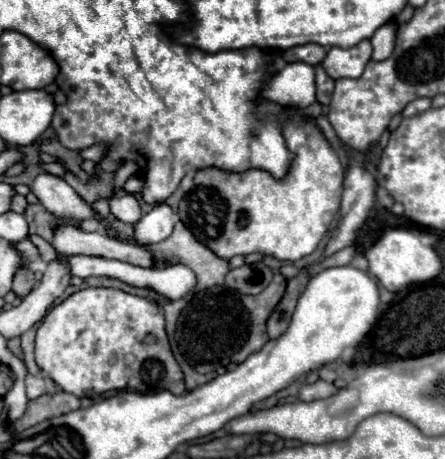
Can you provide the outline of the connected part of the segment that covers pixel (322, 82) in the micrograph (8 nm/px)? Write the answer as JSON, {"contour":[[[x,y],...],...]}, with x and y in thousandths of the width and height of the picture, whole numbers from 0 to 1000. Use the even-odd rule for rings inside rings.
{"contour":[[[710,144],[710,218],[719,227],[742,227],[742,209],[751,196],[751,174],[728,157],[728,148]]]}

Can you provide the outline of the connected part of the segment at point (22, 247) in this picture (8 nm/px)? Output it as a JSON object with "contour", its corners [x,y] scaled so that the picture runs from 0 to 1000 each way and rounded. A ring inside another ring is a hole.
{"contour":[[[49,523],[49,527],[40,527],[40,532],[31,532],[36,536],[36,545],[54,558],[54,562],[72,562],[72,566],[81,566],[81,562],[90,562],[85,558],[85,545],[76,540],[76,532],[67,527],[67,523]]]}

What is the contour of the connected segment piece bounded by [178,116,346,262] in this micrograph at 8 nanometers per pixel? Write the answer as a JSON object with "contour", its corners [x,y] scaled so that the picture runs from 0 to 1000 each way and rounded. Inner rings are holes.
{"contour":[[[670,253],[634,279],[634,292],[643,301],[652,331],[665,336],[638,392],[616,392],[593,370],[553,370],[539,379],[521,379],[499,375],[490,366],[463,366],[440,375],[436,410],[418,423],[418,431],[409,431],[400,471],[409,488],[440,514],[440,523],[449,523],[485,558],[517,566],[526,558],[557,558],[566,549],[584,549],[620,566],[665,571],[715,540],[755,462],[764,458],[764,418],[773,414],[769,392],[778,370],[769,366],[760,336],[746,327],[746,318],[728,305],[728,296],[715,288],[706,270],[692,270]]]}

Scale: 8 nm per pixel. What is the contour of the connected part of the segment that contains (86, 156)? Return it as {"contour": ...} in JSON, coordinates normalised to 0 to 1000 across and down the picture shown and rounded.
{"contour":[[[225,314],[225,318],[202,318],[202,322],[193,322],[193,327],[180,331],[180,344],[184,344],[184,349],[225,353],[225,344],[234,340],[234,331],[238,331],[238,318],[234,318],[234,314]]]}

